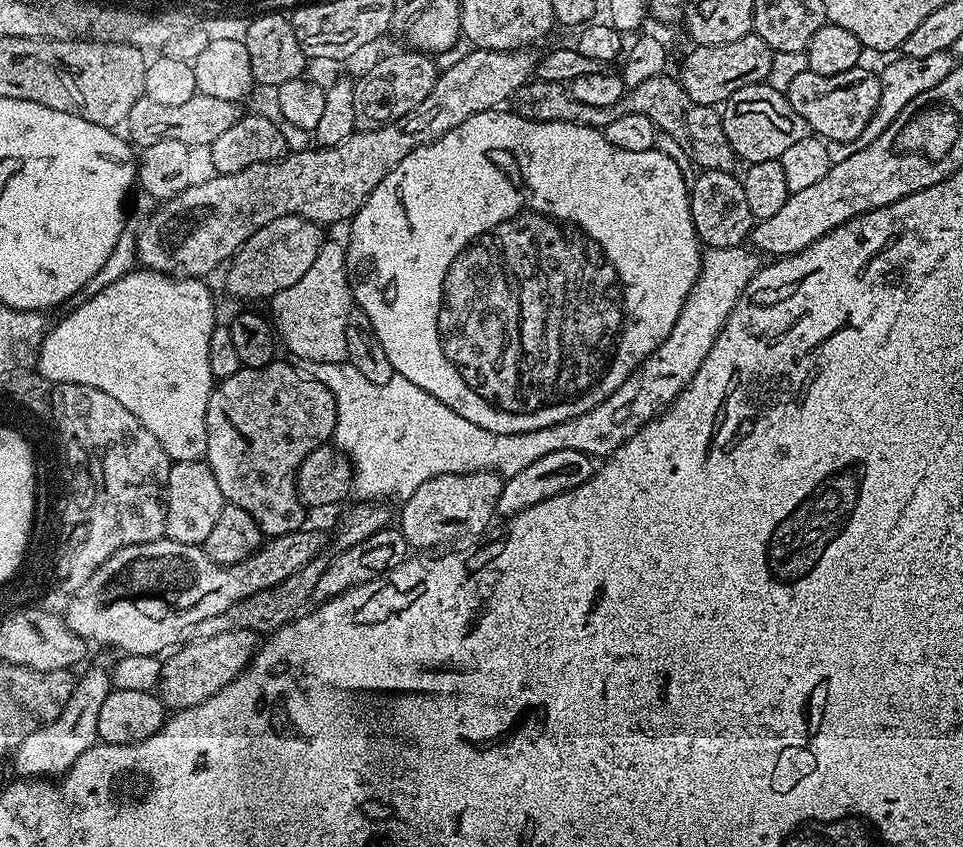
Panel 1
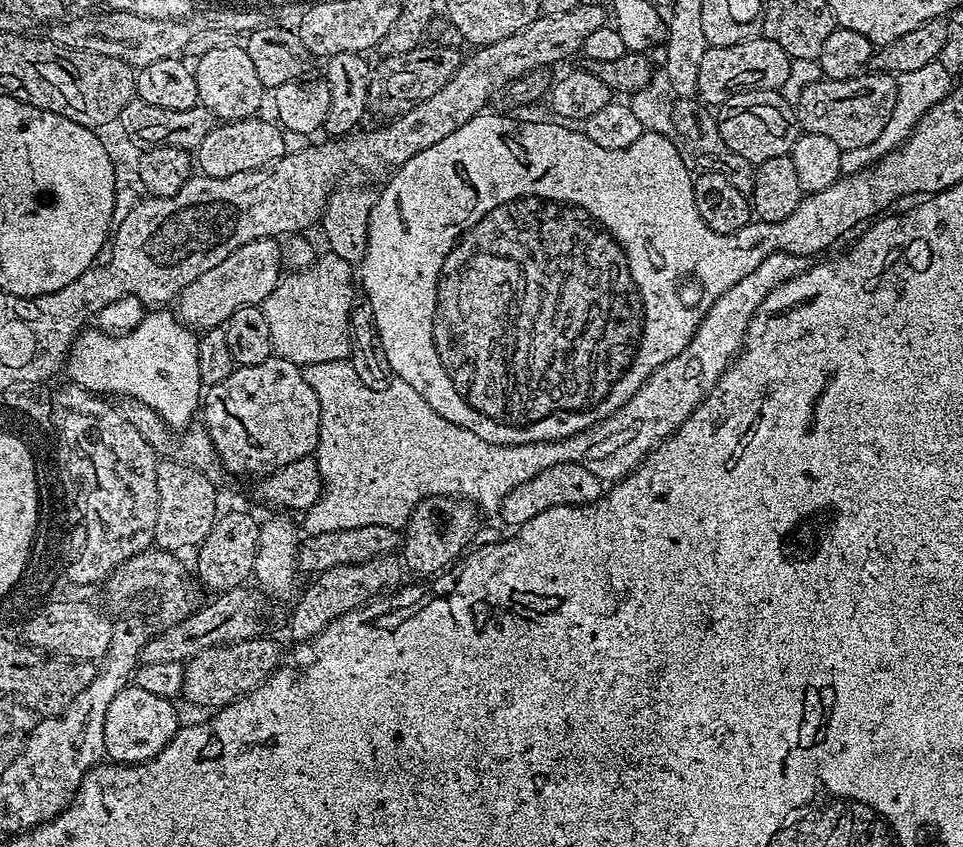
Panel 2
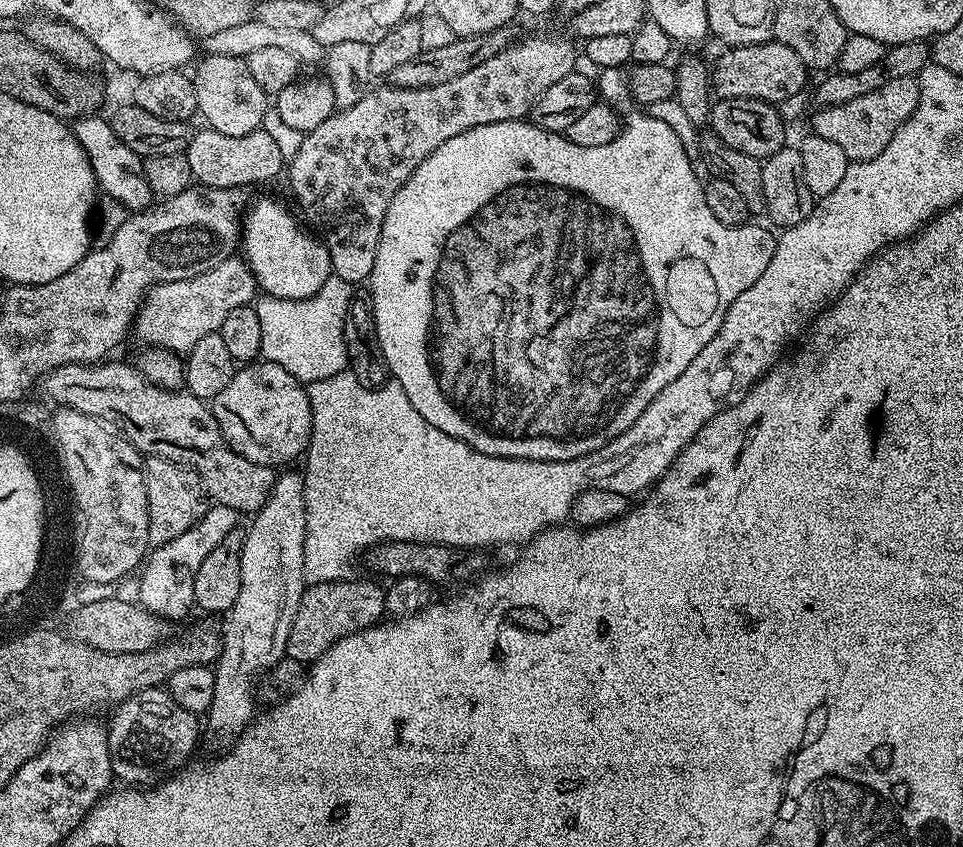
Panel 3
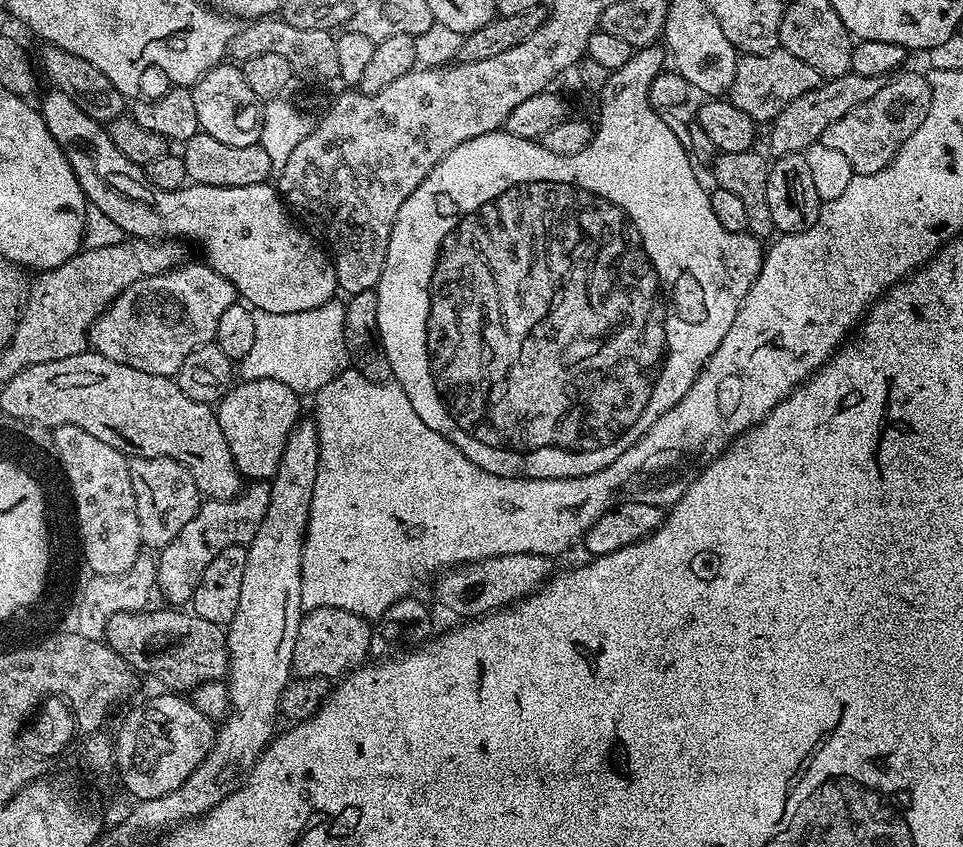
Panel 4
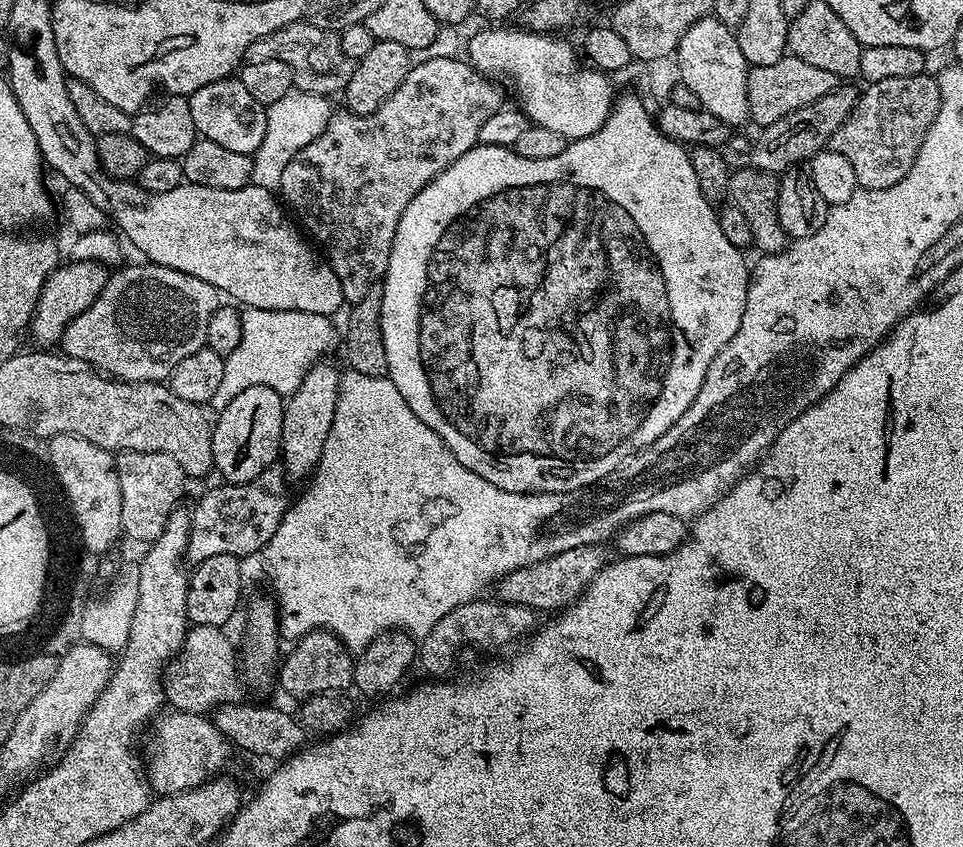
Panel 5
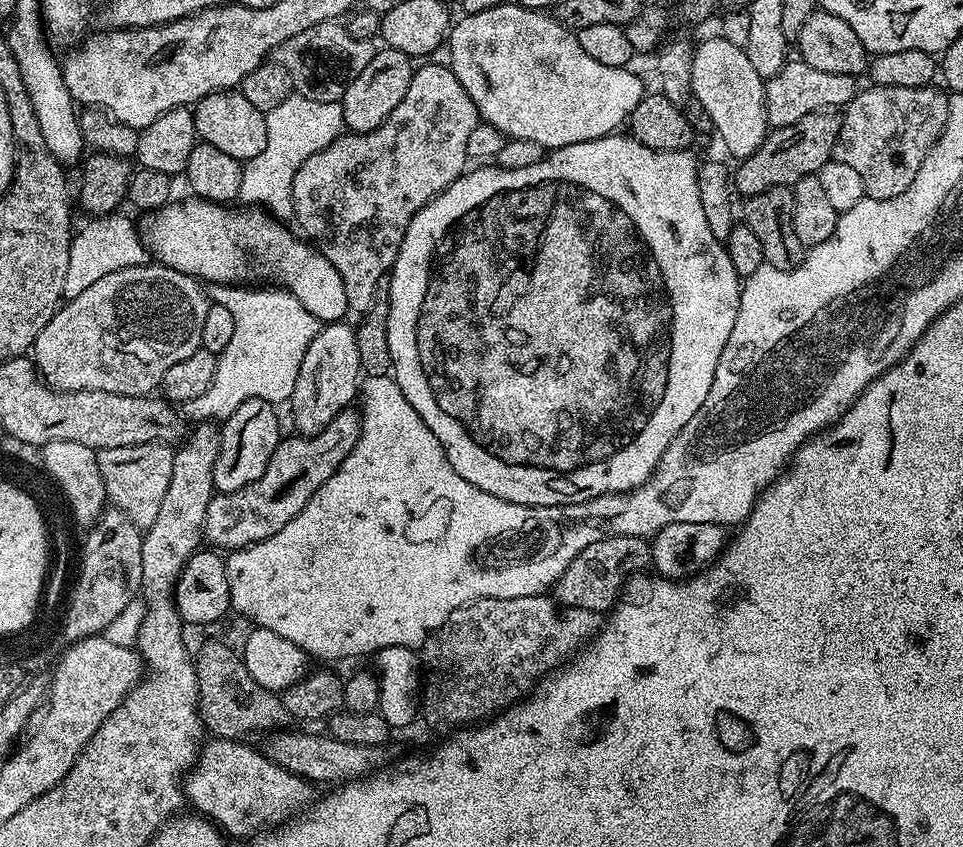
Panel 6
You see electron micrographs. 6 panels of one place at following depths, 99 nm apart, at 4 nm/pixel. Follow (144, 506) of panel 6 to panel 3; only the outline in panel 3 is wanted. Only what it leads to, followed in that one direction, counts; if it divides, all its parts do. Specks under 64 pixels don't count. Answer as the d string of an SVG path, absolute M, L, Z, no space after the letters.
M149 456L144 461L146 502L148 503L148 543L159 546L186 534L206 511L206 493L200 479L183 464L175 464L161 456Z

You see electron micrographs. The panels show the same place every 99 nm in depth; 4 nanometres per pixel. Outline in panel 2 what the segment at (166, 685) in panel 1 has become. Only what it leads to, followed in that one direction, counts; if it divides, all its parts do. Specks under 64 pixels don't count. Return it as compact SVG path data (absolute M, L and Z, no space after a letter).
M261 634L250 640L238 640L227 646L202 650L202 654L187 660L184 664L183 699L200 708L215 710L253 692L282 663L279 642L267 640L266 636Z

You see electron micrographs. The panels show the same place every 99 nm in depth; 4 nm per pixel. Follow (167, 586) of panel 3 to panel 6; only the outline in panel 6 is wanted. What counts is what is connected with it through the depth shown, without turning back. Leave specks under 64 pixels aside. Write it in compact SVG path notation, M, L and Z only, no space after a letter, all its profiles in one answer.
M349 406L316 436L292 434L289 440L288 437L281 439L274 454L270 454L270 462L262 478L242 486L242 490L216 492L213 495L206 506L203 539L207 543L209 540L213 549L235 550L248 548L278 534L278 530L282 530L282 526L286 526L286 522L290 522L290 518L297 516L302 506L310 502L314 490L318 490L330 474L340 469L346 454L354 448L359 437L360 413Z

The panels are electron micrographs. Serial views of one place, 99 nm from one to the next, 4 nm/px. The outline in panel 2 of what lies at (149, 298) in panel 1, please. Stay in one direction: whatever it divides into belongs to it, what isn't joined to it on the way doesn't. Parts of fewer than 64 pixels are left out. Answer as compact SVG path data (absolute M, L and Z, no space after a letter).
M152 310L148 317L141 322L137 328L132 328L129 332L124 332L121 336L107 336L104 332L91 332L91 330L85 330L80 333L79 338L76 340L75 344L72 346L71 352L68 353L68 358L66 361L66 376L71 383L78 385L80 388L85 388L87 392L94 392L97 394L109 394L108 392L113 392L116 396L124 396L128 400L136 400L140 404L145 404L160 415L161 418L167 422L168 427L173 430L183 430L193 423L192 420L197 419L198 409L202 404L202 385L200 379L198 378L198 336L193 329L185 326L175 315L172 316L168 310Z

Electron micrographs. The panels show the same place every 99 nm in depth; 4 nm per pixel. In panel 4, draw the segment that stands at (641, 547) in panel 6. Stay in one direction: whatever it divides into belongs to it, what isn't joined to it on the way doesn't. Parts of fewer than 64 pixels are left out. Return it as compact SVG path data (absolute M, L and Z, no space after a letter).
M542 555L487 556L486 559L469 561L441 573L436 578L434 596L442 607L458 616L464 616L460 618L478 618L510 606L535 592L549 579L552 572L550 564L551 559Z

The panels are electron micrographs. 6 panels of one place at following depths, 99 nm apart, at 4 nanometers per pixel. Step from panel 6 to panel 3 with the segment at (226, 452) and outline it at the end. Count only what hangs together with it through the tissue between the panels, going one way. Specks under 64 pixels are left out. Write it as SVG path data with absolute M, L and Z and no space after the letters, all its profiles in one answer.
M253 362L241 367L236 373L236 377L210 401L210 407L218 426L222 430L224 440L234 451L242 454L255 464L267 464L269 466L288 466L296 455L308 447L308 440L312 437L312 407L305 385L299 380L295 380L289 372L282 370L282 366L269 364L267 362Z

